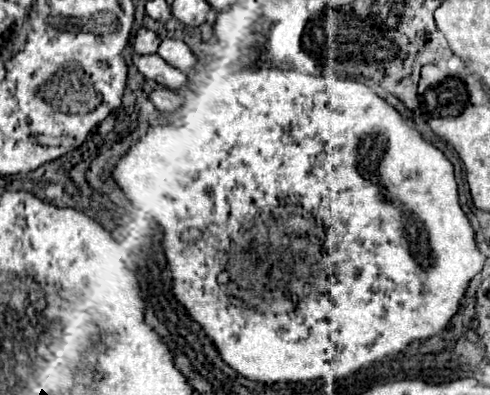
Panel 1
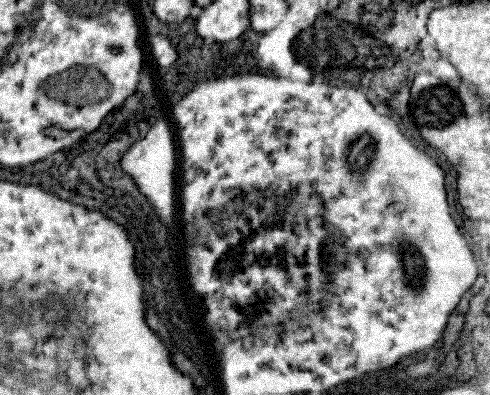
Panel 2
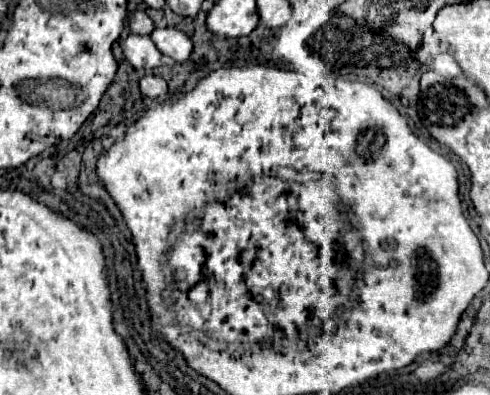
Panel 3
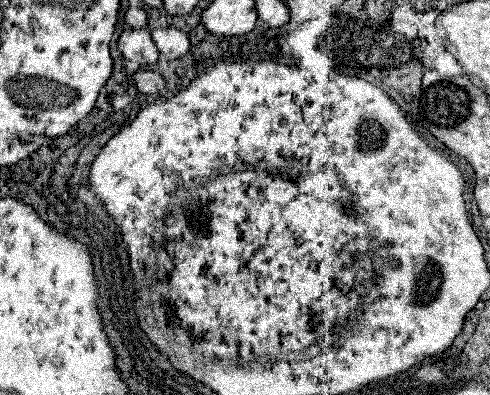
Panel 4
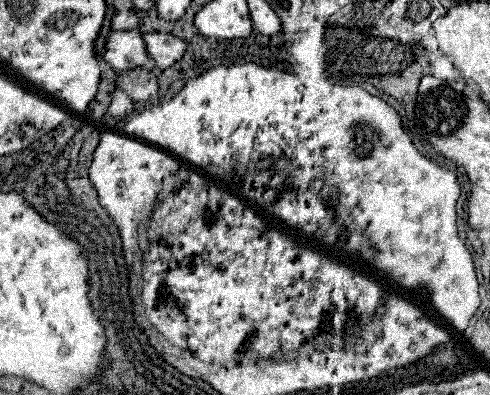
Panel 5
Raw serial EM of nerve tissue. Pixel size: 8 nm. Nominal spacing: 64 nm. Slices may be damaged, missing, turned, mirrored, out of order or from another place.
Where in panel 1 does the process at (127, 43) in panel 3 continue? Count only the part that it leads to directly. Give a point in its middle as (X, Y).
(153, 66)

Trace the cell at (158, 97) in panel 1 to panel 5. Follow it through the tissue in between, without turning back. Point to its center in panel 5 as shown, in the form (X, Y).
(141, 86)

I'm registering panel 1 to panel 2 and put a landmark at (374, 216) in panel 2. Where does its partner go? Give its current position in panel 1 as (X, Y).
(387, 206)

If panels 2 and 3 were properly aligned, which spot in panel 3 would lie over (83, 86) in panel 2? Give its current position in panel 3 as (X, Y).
(68, 90)

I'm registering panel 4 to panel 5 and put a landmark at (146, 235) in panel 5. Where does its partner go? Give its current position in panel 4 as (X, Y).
(141, 242)

